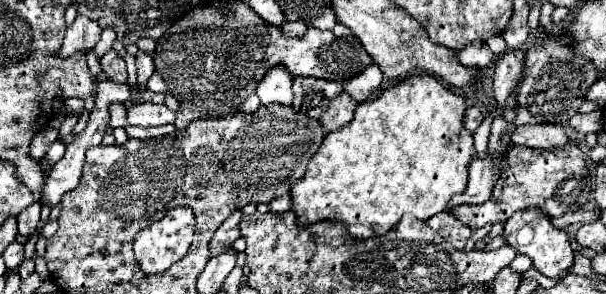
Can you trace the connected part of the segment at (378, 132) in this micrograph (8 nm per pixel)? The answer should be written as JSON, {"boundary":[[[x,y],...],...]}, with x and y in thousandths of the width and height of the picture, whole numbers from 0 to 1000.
{"boundary":[[[682,255],[655,276],[632,303],[622,337],[592,350],[583,412],[573,432],[536,459],[526,514],[513,534],[500,609],[483,629],[480,670],[493,759],[556,745],[573,759],[573,772],[592,765],[592,779],[576,779],[583,806],[609,813],[649,779],[672,724],[705,752],[718,724],[734,718],[744,670],[767,650],[771,554],[787,527],[781,466],[764,418],[767,378],[767,330],[731,296],[715,255]]]}

